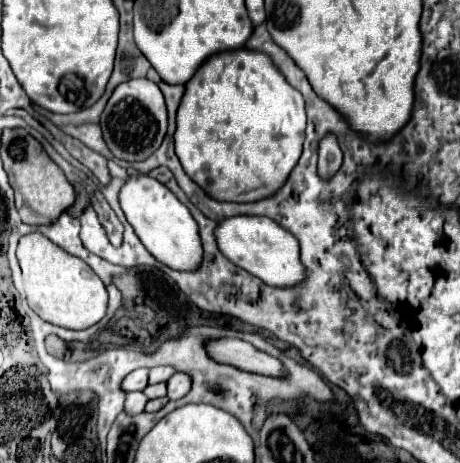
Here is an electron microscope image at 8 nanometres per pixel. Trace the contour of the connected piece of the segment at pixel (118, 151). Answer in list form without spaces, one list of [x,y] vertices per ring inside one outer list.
[[[136,78],[120,84],[102,112],[100,126],[114,158],[126,162],[140,162],[150,158],[160,148],[168,128],[166,104],[160,88],[148,78]]]

